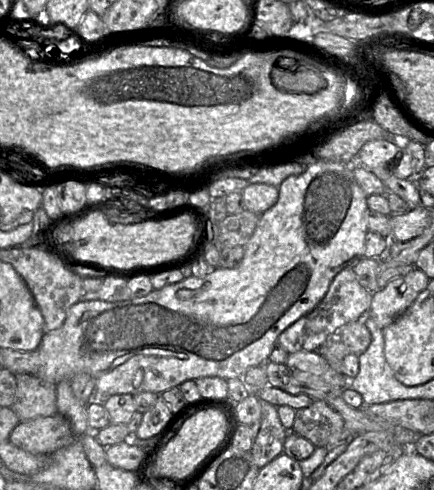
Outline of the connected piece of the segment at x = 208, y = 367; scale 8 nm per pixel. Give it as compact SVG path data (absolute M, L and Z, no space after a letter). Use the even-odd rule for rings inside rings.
M318 162L305 168L300 175L287 177L278 187L279 196L276 204L259 215L259 221L249 241L243 246L244 256L240 263L231 269L216 268L204 277L190 276L182 281L169 284L161 289L153 289L144 297L125 301L107 302L100 299L78 301L67 313L62 326L56 330L45 332L38 347L43 355L44 380L57 385L64 379L70 379L79 372L88 373L95 382L95 388L105 397L114 394L135 395L140 392L162 394L164 391L179 387L187 380L201 377L221 377L226 380L243 378L245 372L268 362L273 345L279 335L302 316L311 312L324 298L333 278L344 268L352 267L364 257L365 237L367 229L367 196L358 185L353 174L353 164L337 162Z

